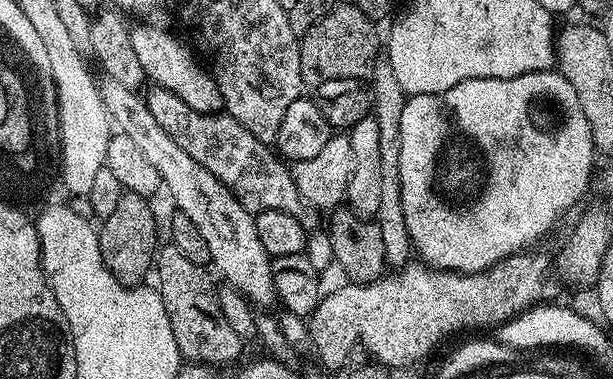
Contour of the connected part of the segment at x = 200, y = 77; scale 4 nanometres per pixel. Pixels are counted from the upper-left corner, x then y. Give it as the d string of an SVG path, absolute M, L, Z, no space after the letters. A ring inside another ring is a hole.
M138 22L131 27L130 45L136 50L136 58L140 60L145 79L159 88L167 88L177 98L186 102L192 110L202 113L221 113L224 105L222 95L216 86L213 75L201 63L194 61L195 53L185 48L176 37L162 28L150 24L154 22ZM146 23L146 24L142 24ZM202 68L203 69L202 69Z

